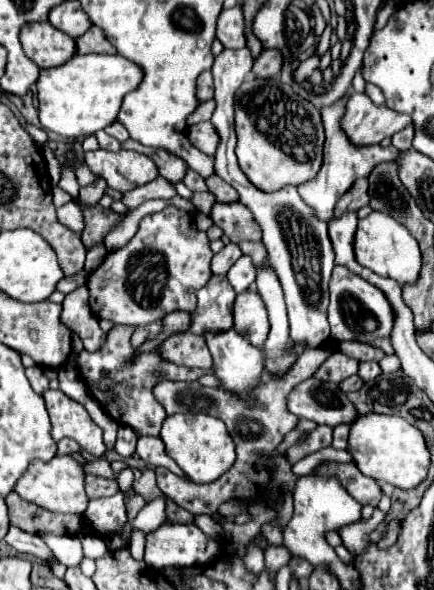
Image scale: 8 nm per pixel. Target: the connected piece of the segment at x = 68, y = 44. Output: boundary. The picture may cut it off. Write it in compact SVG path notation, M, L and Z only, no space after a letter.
M31 22L21 30L21 44L25 54L39 68L53 68L65 64L75 54L75 40L49 22Z

